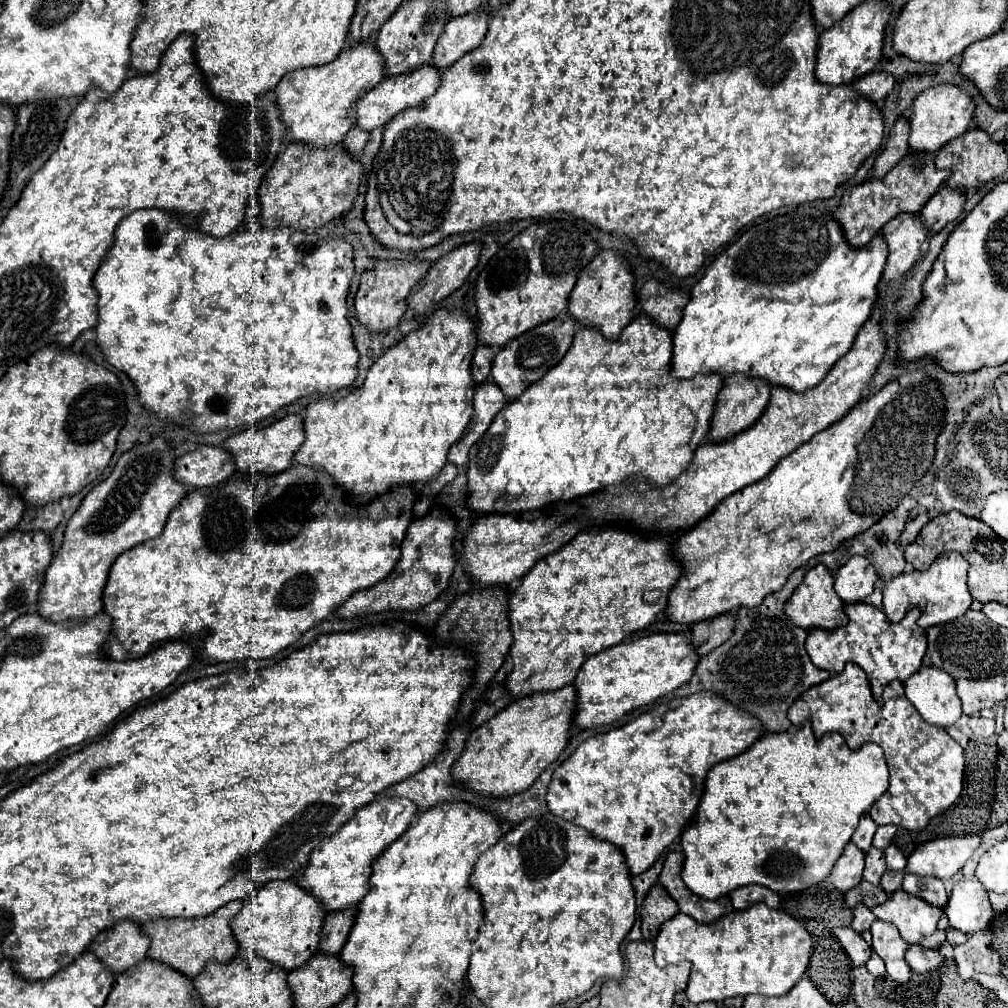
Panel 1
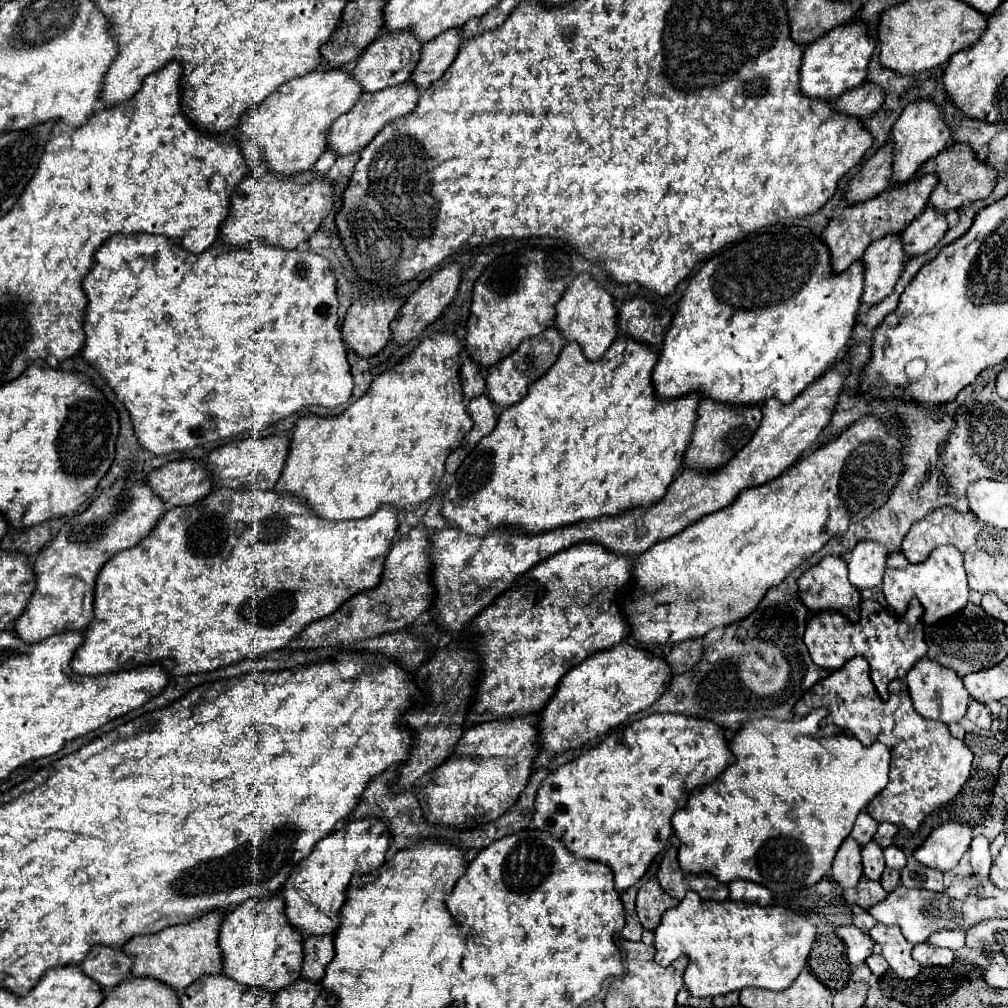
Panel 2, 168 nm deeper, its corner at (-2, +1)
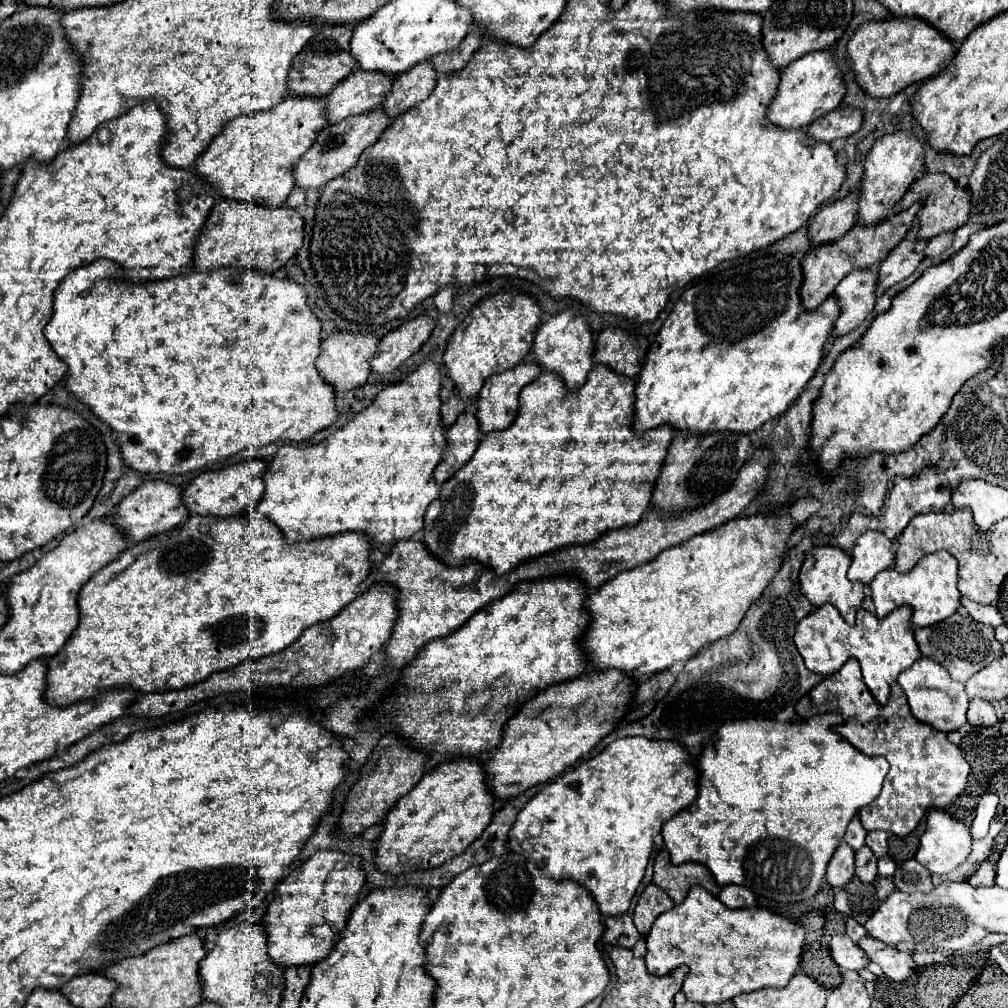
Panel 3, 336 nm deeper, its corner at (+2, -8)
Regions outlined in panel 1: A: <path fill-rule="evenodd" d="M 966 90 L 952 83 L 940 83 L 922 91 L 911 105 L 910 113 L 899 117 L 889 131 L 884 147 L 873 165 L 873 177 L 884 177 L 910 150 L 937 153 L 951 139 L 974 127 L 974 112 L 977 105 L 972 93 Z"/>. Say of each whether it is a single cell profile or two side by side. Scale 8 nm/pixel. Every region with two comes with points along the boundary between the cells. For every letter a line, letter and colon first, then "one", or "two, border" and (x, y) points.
A: two, border (908, 115), (909, 135), (907, 143), (911, 149)

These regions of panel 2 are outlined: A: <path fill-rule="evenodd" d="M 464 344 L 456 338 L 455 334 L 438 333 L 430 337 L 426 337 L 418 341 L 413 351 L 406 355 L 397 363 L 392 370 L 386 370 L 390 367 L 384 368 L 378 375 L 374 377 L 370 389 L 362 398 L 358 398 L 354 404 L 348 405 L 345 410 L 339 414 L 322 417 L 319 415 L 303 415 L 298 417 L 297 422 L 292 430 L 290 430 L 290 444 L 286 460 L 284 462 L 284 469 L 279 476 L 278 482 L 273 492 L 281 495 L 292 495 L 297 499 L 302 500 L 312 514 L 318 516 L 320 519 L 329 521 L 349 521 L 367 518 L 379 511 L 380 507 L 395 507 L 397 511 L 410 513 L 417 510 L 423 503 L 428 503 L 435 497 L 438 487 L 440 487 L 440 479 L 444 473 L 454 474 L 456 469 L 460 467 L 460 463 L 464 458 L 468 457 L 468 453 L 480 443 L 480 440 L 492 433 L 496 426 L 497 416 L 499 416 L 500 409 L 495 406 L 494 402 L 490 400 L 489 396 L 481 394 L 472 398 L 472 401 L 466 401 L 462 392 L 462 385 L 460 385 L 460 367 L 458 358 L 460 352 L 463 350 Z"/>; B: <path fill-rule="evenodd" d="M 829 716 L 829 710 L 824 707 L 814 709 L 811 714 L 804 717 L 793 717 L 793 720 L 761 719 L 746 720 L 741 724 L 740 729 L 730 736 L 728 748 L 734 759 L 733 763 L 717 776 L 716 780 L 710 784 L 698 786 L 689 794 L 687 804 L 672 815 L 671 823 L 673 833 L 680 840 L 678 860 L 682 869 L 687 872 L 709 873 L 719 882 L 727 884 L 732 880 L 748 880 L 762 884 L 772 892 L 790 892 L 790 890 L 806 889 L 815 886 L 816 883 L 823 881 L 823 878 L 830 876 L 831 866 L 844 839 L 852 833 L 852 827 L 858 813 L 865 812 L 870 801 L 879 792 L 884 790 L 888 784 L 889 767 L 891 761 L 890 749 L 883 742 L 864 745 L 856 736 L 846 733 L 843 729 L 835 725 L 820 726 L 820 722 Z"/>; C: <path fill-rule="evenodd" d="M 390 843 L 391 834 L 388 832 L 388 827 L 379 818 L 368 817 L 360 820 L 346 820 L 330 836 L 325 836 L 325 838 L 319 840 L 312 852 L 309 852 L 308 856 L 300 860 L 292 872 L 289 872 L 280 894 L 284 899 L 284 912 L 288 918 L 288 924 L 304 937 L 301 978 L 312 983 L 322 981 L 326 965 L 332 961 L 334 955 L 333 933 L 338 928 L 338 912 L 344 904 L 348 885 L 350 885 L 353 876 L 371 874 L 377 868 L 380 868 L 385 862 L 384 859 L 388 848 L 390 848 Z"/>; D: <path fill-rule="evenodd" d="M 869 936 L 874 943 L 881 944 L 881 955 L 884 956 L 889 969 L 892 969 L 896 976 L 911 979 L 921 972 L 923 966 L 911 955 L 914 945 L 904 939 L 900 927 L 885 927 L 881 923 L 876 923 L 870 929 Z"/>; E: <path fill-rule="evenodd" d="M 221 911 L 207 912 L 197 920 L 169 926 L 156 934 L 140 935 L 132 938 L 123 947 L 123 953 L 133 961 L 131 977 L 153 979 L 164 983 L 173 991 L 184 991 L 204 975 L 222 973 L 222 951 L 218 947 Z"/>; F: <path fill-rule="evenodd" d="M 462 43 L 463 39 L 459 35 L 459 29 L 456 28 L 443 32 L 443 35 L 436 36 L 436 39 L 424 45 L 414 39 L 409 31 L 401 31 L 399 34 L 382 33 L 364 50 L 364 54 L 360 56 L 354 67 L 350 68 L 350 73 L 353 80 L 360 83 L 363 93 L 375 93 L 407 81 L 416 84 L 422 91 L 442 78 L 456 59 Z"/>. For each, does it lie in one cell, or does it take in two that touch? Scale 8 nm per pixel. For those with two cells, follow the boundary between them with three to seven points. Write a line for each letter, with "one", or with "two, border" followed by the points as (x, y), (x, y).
A: two, border (467, 401), (465, 407), (472, 420), (471, 428), (447, 456), (444, 462), (445, 471)
B: one
C: two, border (332, 934), (312, 934), (304, 937)
D: one
E: one
F: two, border (422, 45), (419, 50), (419, 59), (409, 76), (409, 80)

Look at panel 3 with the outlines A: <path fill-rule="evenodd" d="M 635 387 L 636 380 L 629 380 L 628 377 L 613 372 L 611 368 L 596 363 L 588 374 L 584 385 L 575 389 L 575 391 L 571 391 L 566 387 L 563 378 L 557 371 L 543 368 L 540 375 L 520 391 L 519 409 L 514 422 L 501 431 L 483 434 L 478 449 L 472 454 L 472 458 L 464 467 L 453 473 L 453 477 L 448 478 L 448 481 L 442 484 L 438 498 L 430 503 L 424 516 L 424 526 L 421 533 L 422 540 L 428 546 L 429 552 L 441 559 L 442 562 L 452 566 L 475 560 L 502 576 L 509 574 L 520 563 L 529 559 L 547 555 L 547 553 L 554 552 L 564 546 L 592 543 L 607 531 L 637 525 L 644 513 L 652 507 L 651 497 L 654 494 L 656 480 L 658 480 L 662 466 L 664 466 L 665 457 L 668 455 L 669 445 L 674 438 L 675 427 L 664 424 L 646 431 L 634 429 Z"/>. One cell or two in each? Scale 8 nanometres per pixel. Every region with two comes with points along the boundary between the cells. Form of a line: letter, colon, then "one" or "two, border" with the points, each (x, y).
A: one

